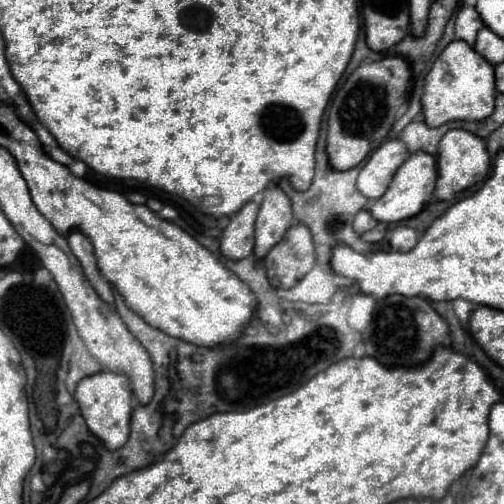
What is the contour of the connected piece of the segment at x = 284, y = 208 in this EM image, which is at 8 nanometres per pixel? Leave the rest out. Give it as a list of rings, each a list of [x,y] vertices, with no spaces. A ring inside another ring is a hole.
[[[276,183],[264,189],[264,199],[256,219],[254,255],[258,259],[264,259],[264,255],[284,237],[292,223],[294,213],[288,195]]]

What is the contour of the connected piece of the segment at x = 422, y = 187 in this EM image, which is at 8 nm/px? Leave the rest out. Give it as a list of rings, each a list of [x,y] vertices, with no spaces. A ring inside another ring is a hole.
[[[416,151],[402,163],[402,167],[396,171],[388,191],[368,211],[372,213],[374,219],[384,221],[384,223],[398,223],[398,221],[414,217],[432,199],[436,177],[438,177],[438,173],[436,173],[436,157],[426,153],[426,151]]]

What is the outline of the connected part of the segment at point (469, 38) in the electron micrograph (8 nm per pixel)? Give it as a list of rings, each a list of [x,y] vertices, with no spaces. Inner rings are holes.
[[[462,5],[456,13],[456,37],[464,39],[466,43],[474,43],[480,27],[484,27],[484,25],[482,25],[482,19],[480,19],[476,7]]]

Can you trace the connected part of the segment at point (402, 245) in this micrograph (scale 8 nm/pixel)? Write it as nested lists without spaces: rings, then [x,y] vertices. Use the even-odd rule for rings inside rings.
[[[398,225],[392,231],[390,245],[394,251],[410,251],[416,243],[418,243],[418,231],[416,229],[406,227],[406,225]]]

